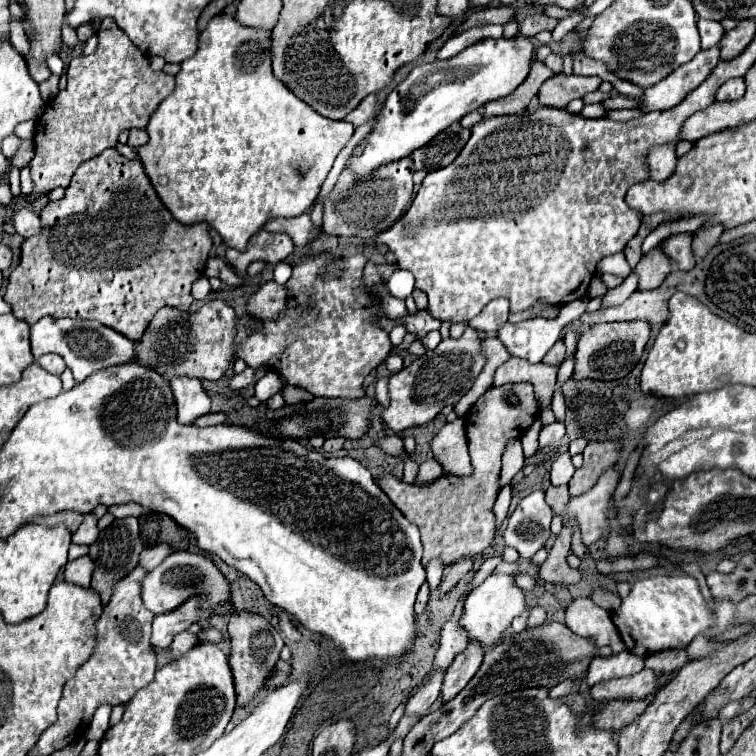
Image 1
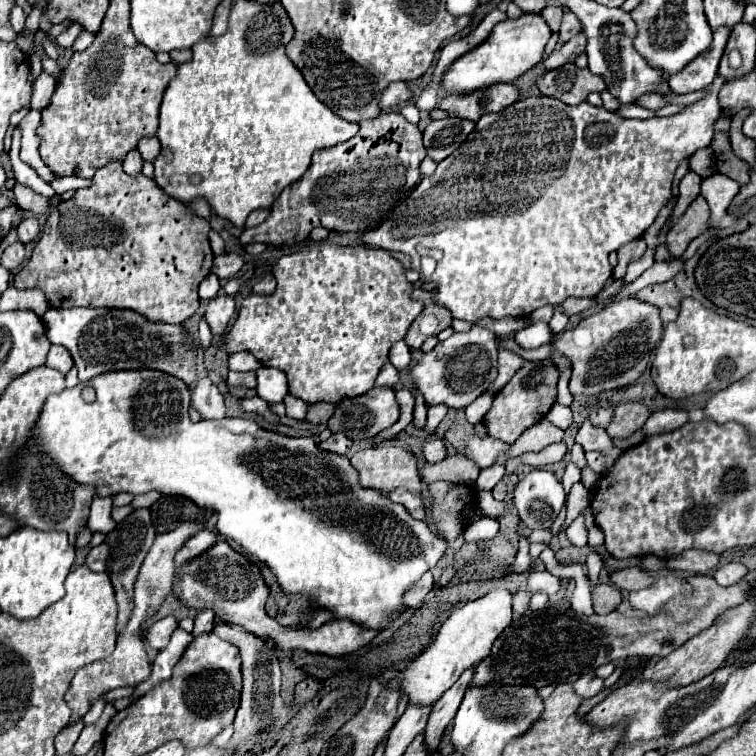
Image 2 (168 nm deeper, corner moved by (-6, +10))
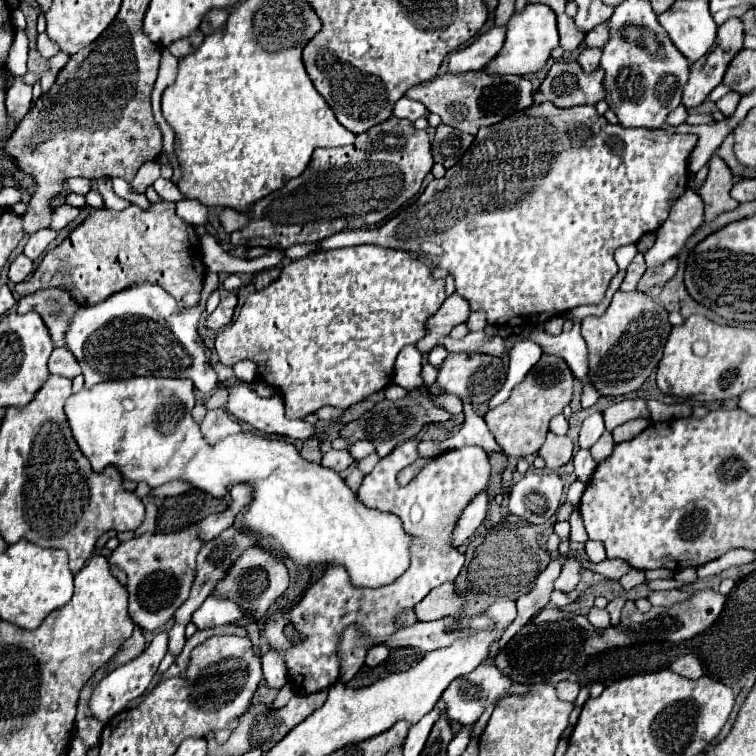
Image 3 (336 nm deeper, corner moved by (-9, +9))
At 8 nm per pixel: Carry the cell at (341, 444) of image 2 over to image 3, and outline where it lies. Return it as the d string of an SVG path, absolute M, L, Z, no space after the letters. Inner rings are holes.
M330 449L322 457L322 465L330 467L334 471L344 471L346 467L350 467L350 463L354 463L354 459L352 459L352 455L350 455L348 449L340 449L340 451Z

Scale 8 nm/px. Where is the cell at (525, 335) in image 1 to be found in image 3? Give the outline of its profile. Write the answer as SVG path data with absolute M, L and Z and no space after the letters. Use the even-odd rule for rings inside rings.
M520 339L520 341L512 347L506 383L504 383L502 389L488 401L488 411L490 411L490 409L496 409L498 405L502 405L502 403L510 397L514 385L518 385L518 383L524 379L526 371L530 371L530 367L534 367L534 363L538 363L540 355L542 355L540 345L536 345L536 343L530 341L530 339Z

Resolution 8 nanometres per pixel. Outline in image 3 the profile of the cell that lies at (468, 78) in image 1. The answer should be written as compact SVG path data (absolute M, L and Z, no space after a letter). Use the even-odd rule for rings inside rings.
M528 5L524 11L514 13L508 21L508 33L506 33L506 41L504 47L500 49L500 53L486 63L486 67L482 69L488 75L530 75L540 71L552 49L558 47L558 29L556 29L556 15L550 7L546 5Z

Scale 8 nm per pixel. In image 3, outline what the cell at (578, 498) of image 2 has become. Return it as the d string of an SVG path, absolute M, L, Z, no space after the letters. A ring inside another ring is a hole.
M568 521L557 522L554 525L554 531L558 533L558 537L560 537L560 553L562 555L568 555L568 551L570 551L570 547L568 547L568 535L570 535L570 525Z

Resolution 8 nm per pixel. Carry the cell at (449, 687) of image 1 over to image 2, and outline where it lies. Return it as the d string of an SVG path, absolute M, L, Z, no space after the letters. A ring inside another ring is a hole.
M473 668L465 670L459 680L439 698L439 702L431 708L431 714L429 714L429 722L427 722L427 728L425 728L425 748L427 752L437 752L439 748L439 742L443 738L443 732L447 728L447 724L453 720L453 716L457 714L459 710L459 704L463 700L463 694L465 694L465 688L467 688L467 682L471 682L473 678Z

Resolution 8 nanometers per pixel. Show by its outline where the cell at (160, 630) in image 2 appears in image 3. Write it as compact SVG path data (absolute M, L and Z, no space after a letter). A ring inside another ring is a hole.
M158 631L158 633L154 635L152 643L146 647L146 651L144 651L138 659L126 663L124 667L118 667L118 669L114 669L114 671L110 671L110 673L94 687L94 691L92 691L90 699L88 699L88 709L90 709L92 717L96 717L98 721L108 723L114 715L118 715L120 711L124 711L124 707L126 707L128 701L136 699L138 695L142 695L142 693L148 689L148 685L150 685L150 681L152 681L152 677L154 677L154 673L156 673L156 667L158 667L158 663L164 659L166 653L168 653L168 633L166 633L166 631Z

